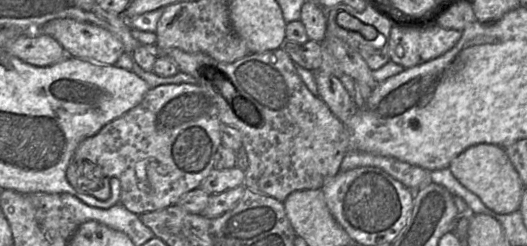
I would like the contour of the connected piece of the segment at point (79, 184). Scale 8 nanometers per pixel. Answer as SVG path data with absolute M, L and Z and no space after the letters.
M168 84L150 89L133 109L106 124L96 135L78 146L66 171L69 183L80 193L90 195L89 179L84 174L86 161L99 167L103 176L116 177L121 183L120 203L130 212L141 215L176 205L187 192L197 189L215 169L222 123L218 107L208 91L198 84Z

